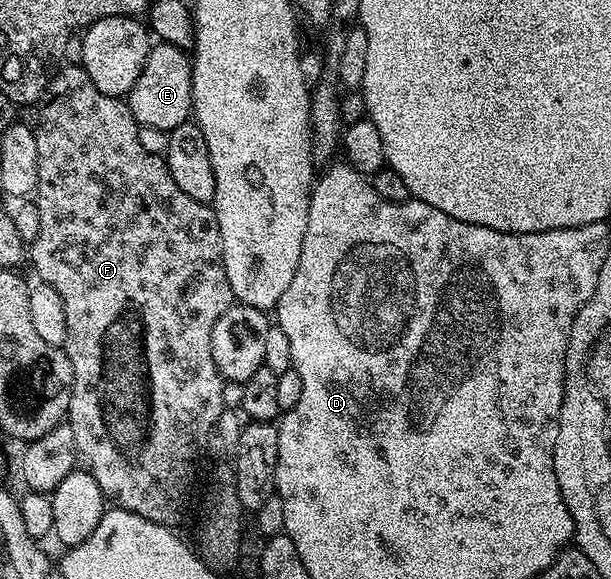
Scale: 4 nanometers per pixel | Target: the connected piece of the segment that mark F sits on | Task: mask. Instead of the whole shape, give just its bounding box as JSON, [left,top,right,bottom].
[27,65,235,527]

